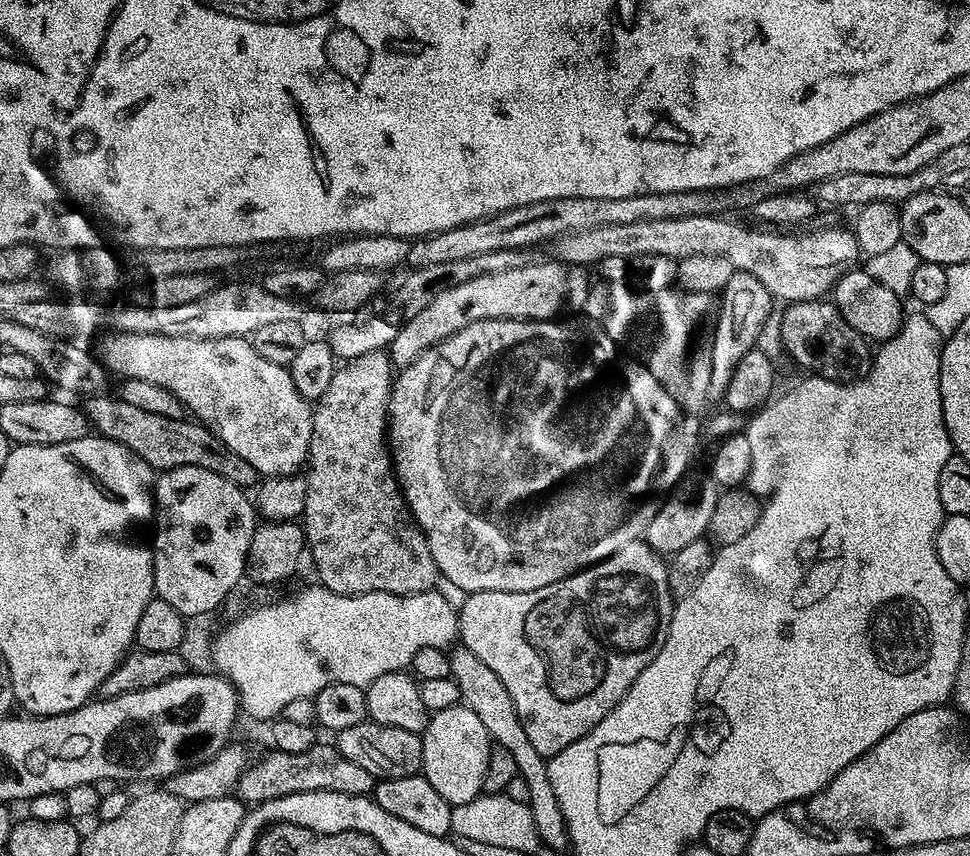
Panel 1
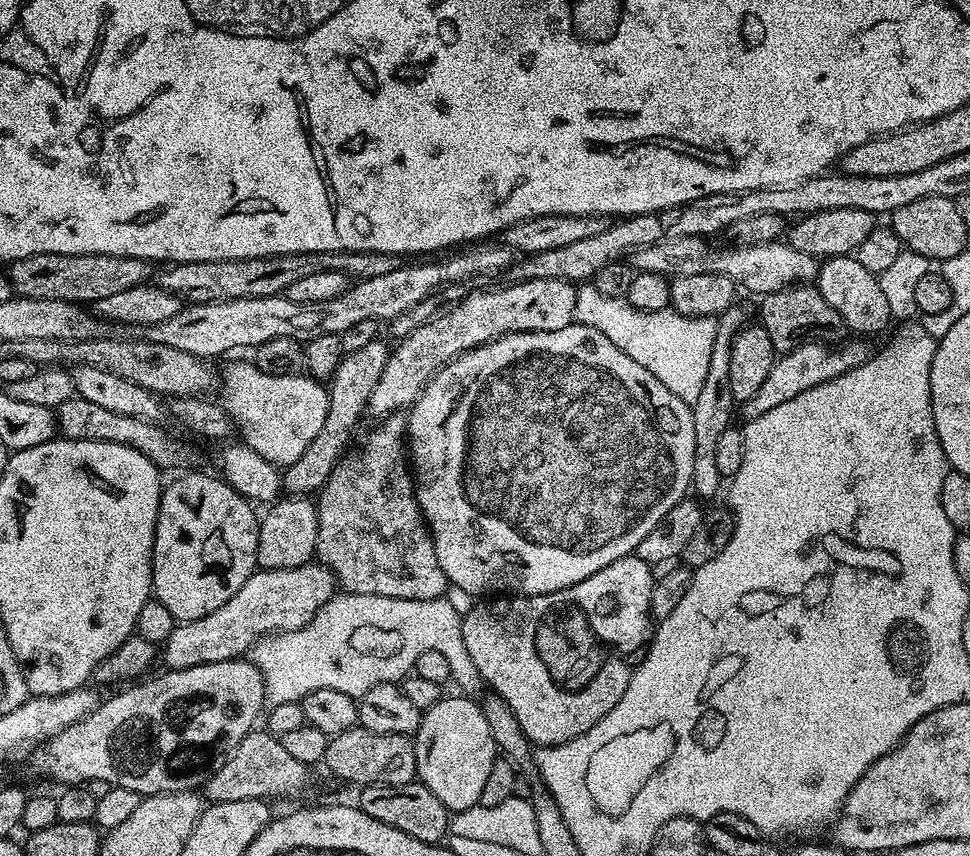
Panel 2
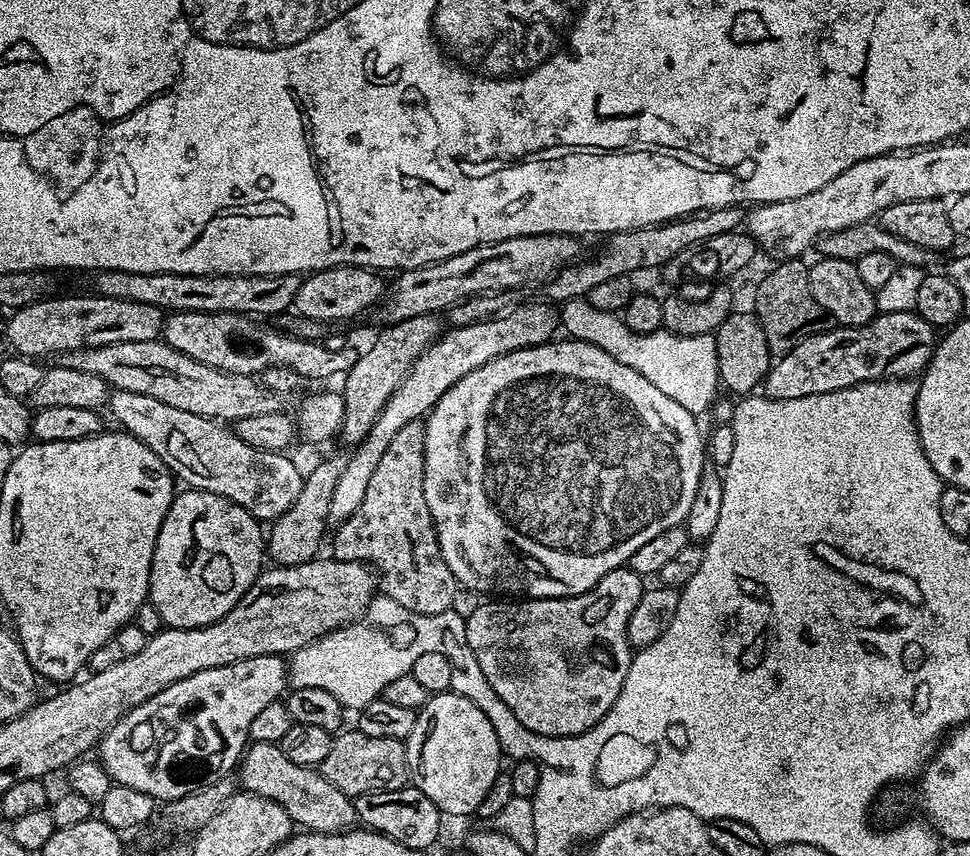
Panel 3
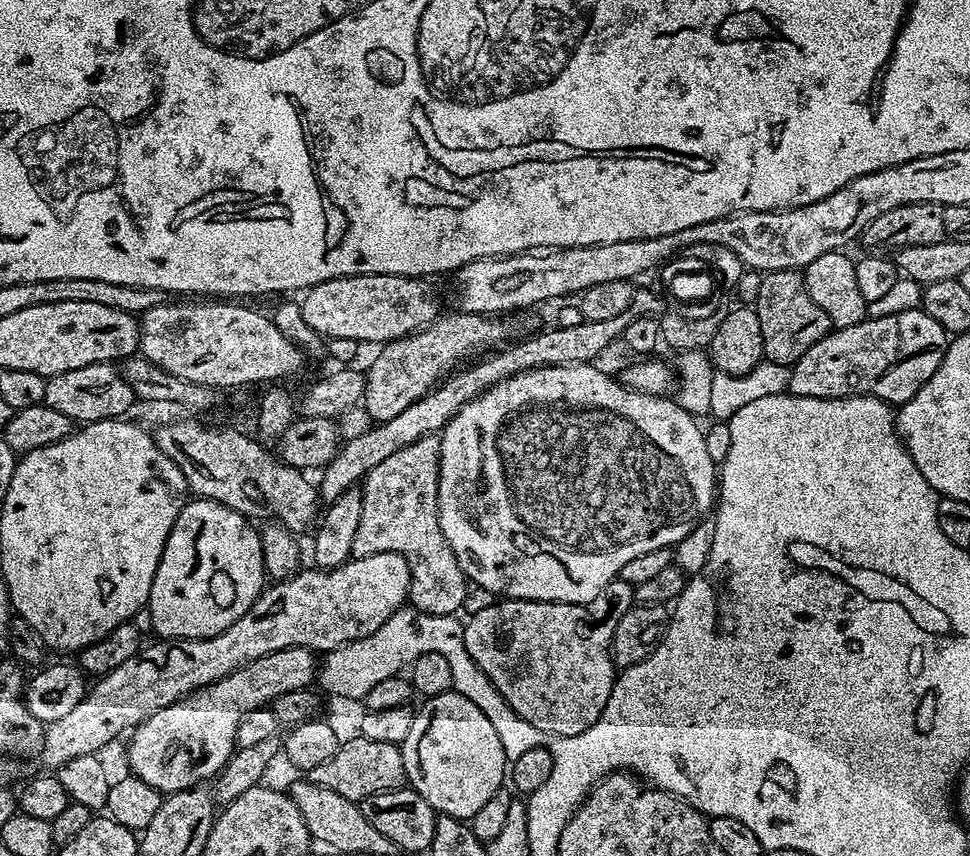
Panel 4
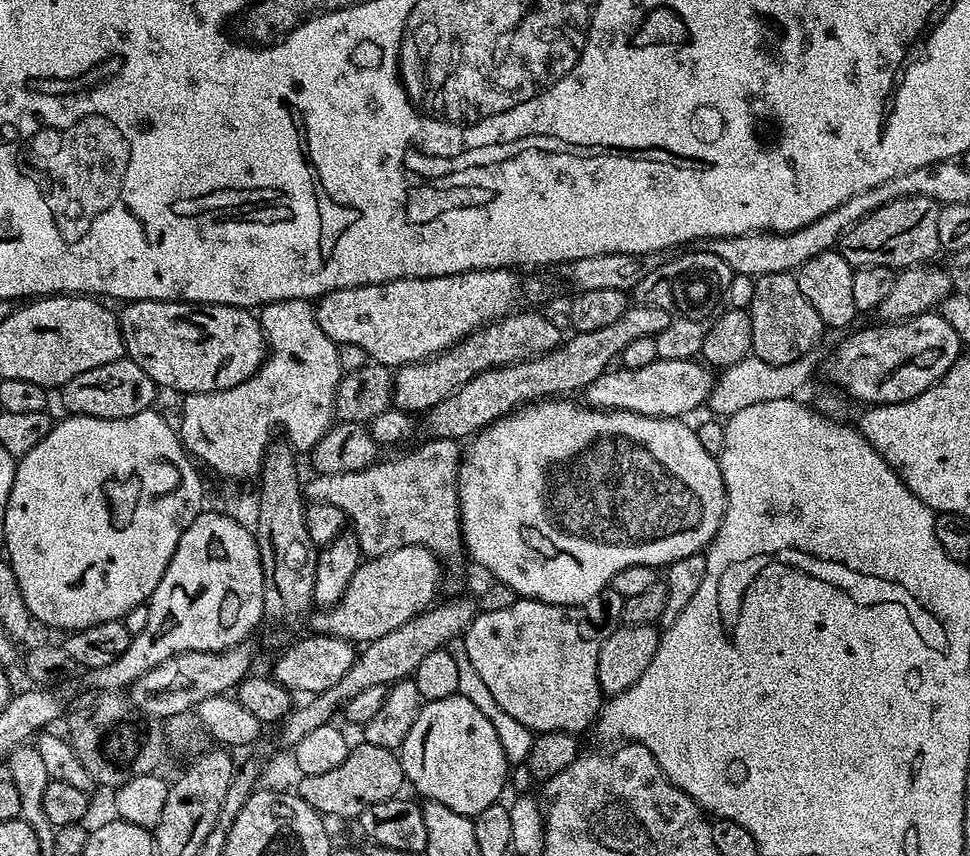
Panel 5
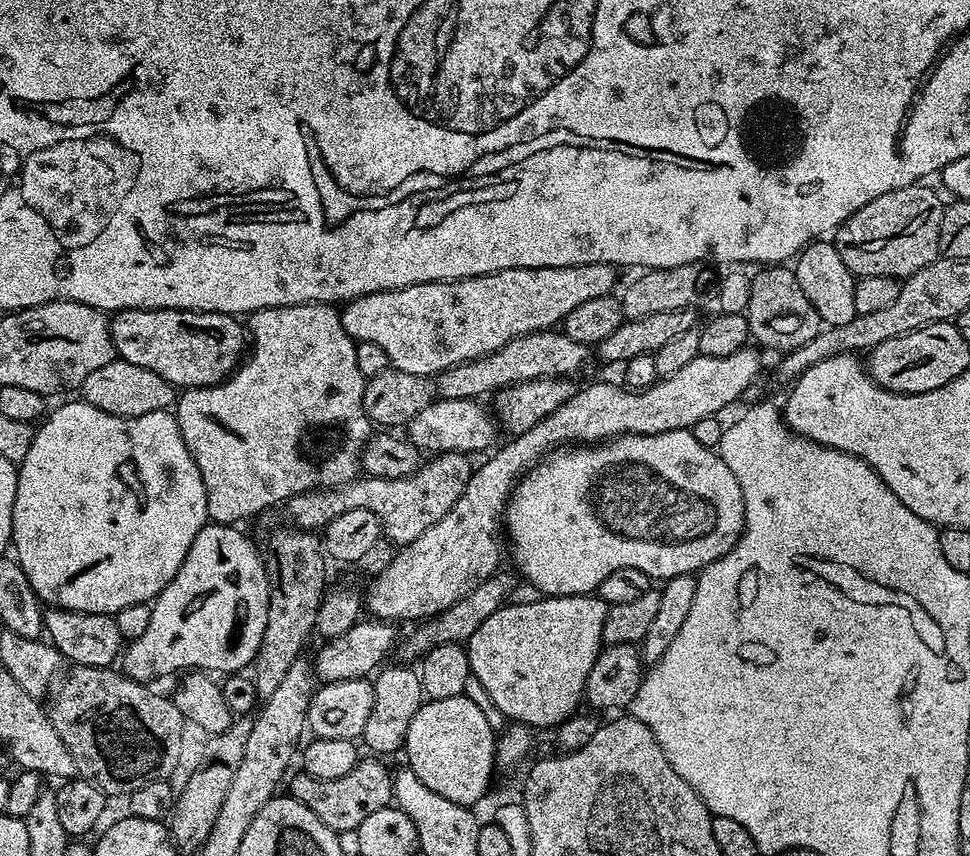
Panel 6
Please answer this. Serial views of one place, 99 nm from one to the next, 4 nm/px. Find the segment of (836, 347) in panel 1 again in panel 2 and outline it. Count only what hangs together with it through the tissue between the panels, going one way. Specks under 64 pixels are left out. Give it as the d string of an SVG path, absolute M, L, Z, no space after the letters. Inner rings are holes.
M793 286L783 288L763 297L760 304L759 327L766 330L770 342L777 353L783 354L794 350L799 344L819 342L836 346L845 339L846 329L842 322L842 314L822 298L820 289L815 286Z

